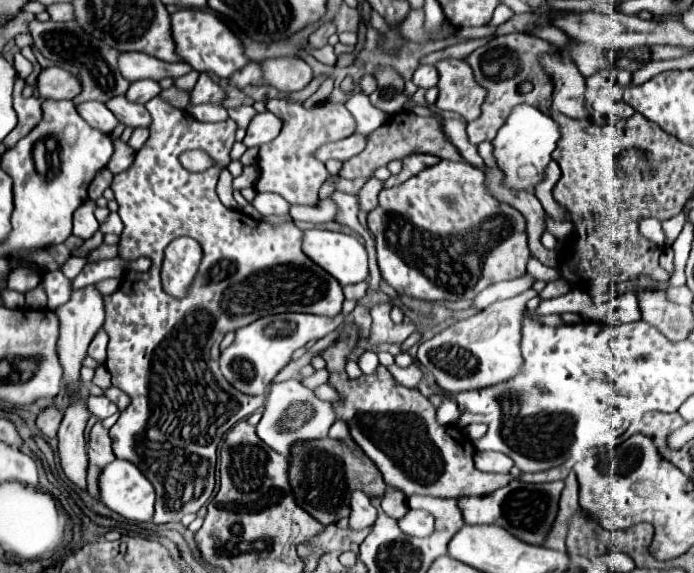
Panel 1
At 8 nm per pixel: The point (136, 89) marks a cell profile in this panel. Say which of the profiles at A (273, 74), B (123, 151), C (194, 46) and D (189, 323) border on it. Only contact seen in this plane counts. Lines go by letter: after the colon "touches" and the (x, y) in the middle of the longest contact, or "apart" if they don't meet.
A: apart
B: apart
C: apart
D: touches (151, 98)

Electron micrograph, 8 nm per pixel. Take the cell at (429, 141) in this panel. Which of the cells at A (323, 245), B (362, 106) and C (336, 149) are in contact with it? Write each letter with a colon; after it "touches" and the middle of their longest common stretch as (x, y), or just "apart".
A: apart
B: touches (378, 126)
C: touches (359, 151)

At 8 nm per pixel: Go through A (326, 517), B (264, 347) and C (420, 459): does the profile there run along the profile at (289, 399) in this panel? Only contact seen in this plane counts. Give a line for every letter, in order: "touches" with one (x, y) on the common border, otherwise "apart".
A: touches (306, 441)
B: touches (268, 388)
C: touches (336, 411)

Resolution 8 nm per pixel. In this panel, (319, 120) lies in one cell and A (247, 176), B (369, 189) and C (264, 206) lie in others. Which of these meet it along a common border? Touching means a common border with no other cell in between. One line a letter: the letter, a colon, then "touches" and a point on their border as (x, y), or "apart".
A: touches (258, 174)
B: apart
C: touches (276, 194)

